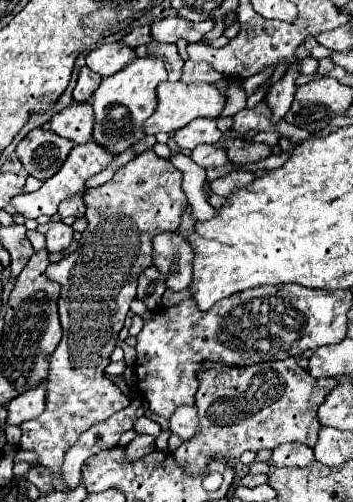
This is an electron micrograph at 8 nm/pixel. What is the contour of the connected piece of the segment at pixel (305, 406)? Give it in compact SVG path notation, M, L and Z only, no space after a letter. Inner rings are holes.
M287 358L277 362L277 372L271 370L267 364L257 366L243 366L243 368L229 368L223 364L207 362L199 372L199 390L195 394L195 406L199 414L199 432L195 438L189 438L173 452L173 456L185 470L191 474L201 474L209 460L225 458L233 460L239 458L243 452L253 450L259 452L263 448L277 448L285 442L301 442L305 446L315 446L319 434L319 420L317 408L325 402L327 394L337 386L335 378L313 378L307 370L303 370L295 358Z

